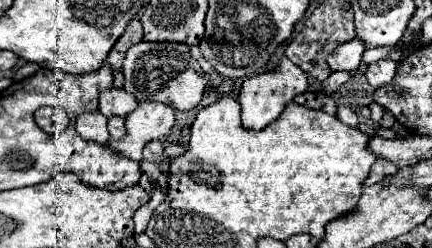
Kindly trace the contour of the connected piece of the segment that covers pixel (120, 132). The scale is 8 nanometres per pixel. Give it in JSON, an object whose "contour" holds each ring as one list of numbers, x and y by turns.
{"contour":[[112,117,108,121,108,133,112,141,118,141,126,135,126,127,124,127,124,117]]}

